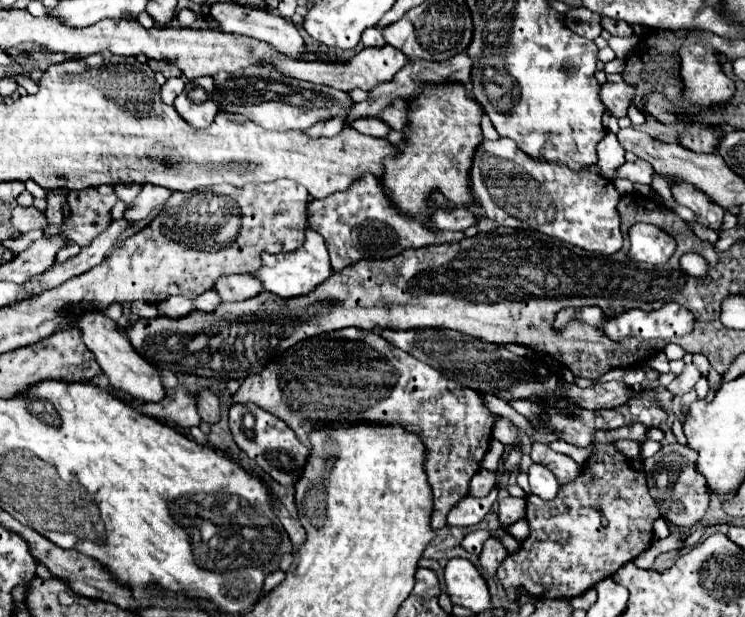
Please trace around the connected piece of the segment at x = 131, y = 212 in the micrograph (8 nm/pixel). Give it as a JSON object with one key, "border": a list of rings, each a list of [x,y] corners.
{"border":[[[145,184],[143,190],[139,192],[139,196],[133,200],[133,204],[127,206],[125,210],[125,218],[131,222],[139,222],[143,218],[147,218],[153,210],[163,208],[163,204],[169,200],[173,192],[169,188],[163,186],[155,186],[155,184]]]}

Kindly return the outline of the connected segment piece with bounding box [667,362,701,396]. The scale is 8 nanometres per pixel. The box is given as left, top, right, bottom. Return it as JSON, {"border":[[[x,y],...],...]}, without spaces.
{"border":[[[691,362],[691,364],[685,364],[685,370],[677,376],[677,380],[675,382],[671,382],[669,386],[667,386],[667,390],[669,392],[673,392],[673,394],[685,394],[685,392],[689,392],[697,382],[699,382],[699,378],[701,378],[701,370]]]}

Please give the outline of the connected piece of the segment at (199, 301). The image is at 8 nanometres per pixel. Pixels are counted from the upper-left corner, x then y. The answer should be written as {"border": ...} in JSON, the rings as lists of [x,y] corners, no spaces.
{"border":[[[211,288],[211,290],[203,292],[201,296],[197,296],[197,298],[193,300],[193,304],[195,304],[195,308],[197,308],[197,310],[213,312],[213,310],[215,310],[215,306],[217,306],[217,304],[221,304],[221,298],[219,298],[219,294],[215,294],[215,290]]]}

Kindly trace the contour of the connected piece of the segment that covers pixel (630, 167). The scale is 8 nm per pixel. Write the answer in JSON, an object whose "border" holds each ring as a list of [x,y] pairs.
{"border":[[[645,160],[637,162],[625,162],[615,170],[615,178],[627,178],[631,182],[641,182],[641,184],[651,184],[653,168]]]}

